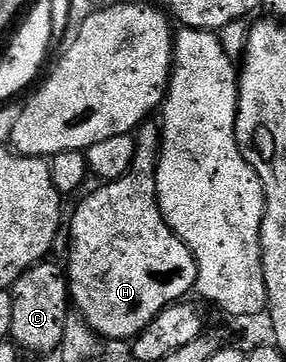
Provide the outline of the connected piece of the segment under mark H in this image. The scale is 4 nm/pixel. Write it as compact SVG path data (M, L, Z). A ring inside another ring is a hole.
M144 123L138 129L131 169L121 178L106 181L96 192L88 191L82 197L84 200L76 206L75 213L72 216L70 213L69 216L71 232L69 231L69 247L65 255L65 271L71 289L71 304L92 331L110 342L134 341L143 333L145 326L149 326L149 322L161 314L161 310L180 303L186 297L183 295L194 289L197 278L197 262L193 254L185 242L173 234L159 209L155 167L159 164L161 128L158 123L151 123Z

